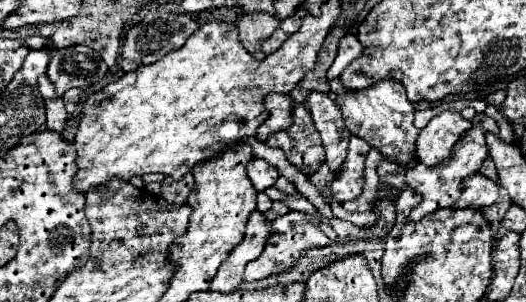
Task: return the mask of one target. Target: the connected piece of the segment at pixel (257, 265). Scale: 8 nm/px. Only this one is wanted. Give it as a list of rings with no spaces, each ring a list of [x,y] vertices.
[[[289,211],[285,217],[271,221],[271,227],[275,229],[275,233],[271,235],[271,241],[267,241],[267,249],[255,261],[247,263],[243,279],[245,281],[261,281],[261,279],[267,279],[271,275],[279,275],[283,271],[289,271],[293,265],[297,265],[299,257],[307,249],[331,245],[331,239],[319,229],[319,223],[321,223],[319,213],[307,215],[307,213],[301,213],[301,211]]]

